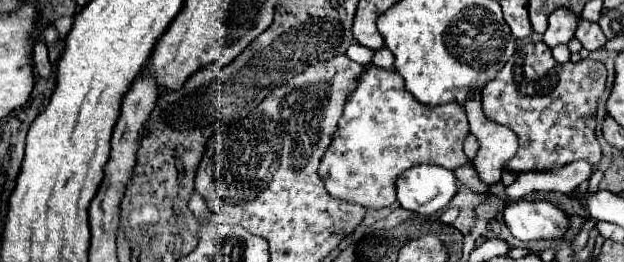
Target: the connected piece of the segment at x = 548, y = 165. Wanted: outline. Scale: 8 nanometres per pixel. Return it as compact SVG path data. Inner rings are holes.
M542 41L526 43L516 49L516 53L508 59L504 69L482 89L482 111L486 119L510 127L520 141L516 155L506 163L506 171L522 173L522 171L548 171L564 167L576 159L584 159L590 165L600 161L600 145L594 135L594 115L596 101L602 95L606 85L606 67L594 59L582 59L578 63L556 63L552 51Z

